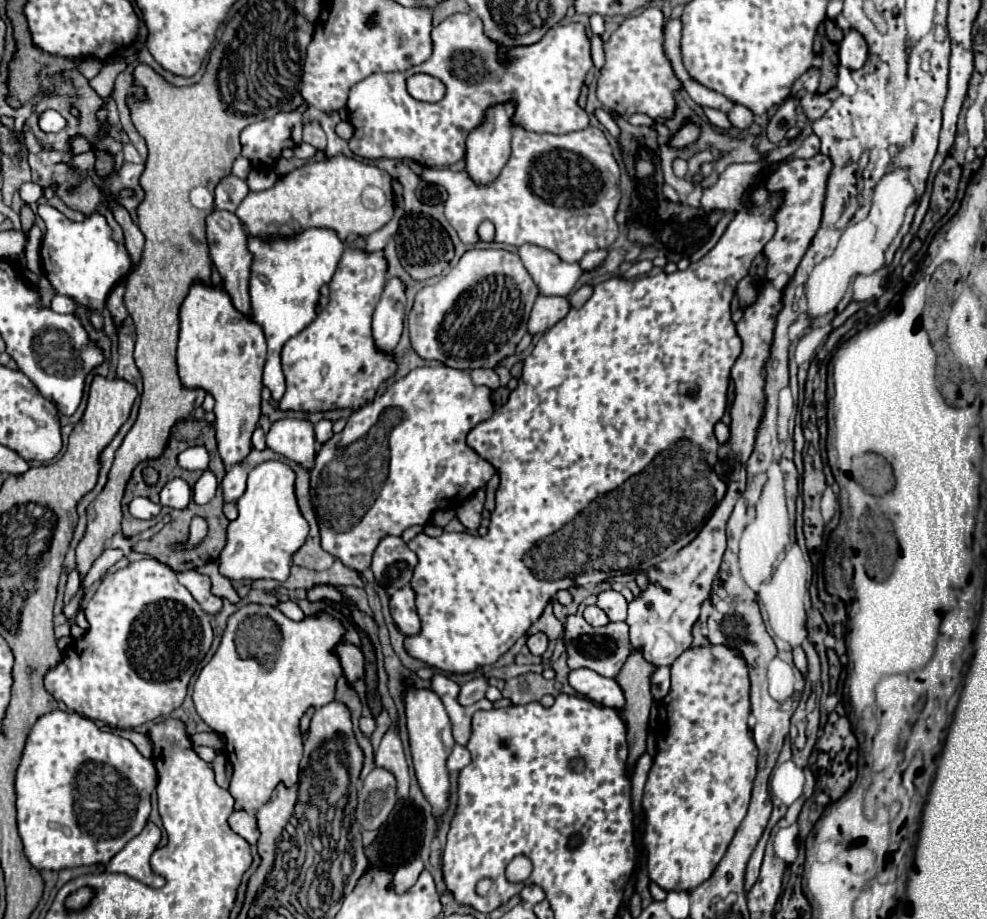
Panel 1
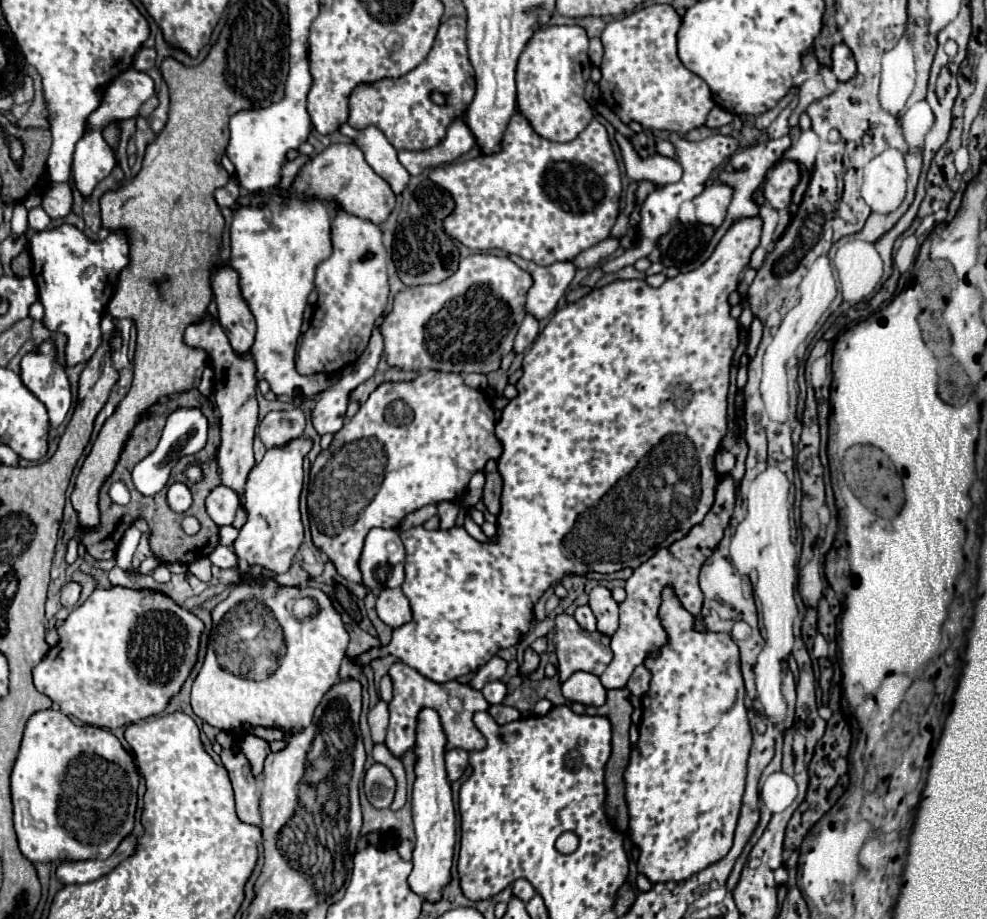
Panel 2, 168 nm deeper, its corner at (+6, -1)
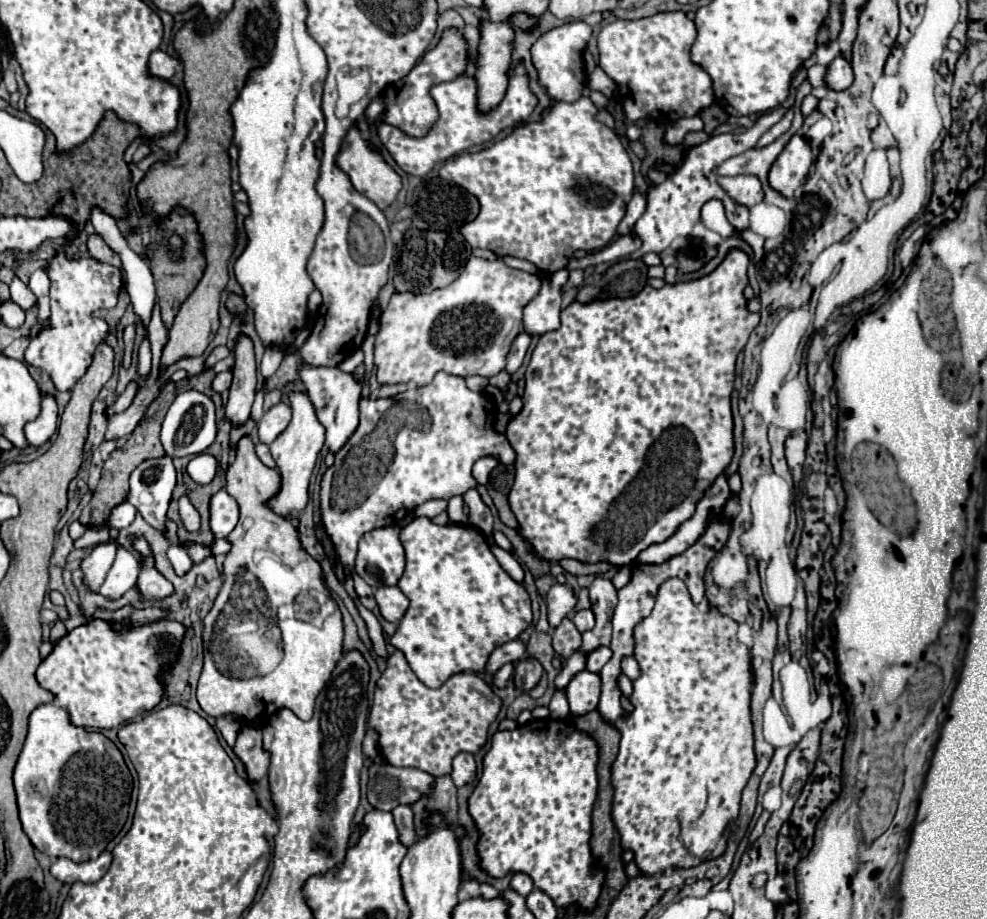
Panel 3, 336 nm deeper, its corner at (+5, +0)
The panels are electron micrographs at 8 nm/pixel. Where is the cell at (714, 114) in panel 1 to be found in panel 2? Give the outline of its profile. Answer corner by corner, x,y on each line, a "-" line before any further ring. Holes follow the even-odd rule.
649,5
639,11
635,11
629,17
611,21
603,33
603,63
601,63
601,81
599,91
603,103
619,115
619,119
629,125
631,121
641,123
647,129
663,129
663,131
675,131
675,133
689,133
691,129
697,129
705,125
705,119
709,111
715,107
713,95
709,85
681,63
677,55
677,31
681,27
681,17
671,5

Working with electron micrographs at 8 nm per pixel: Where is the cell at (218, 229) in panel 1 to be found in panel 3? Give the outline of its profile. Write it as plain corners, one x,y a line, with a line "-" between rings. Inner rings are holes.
240,334
234,344
234,380
226,402
226,418
232,424
244,424
250,416
254,394
256,394
256,366
254,366
254,344
250,336

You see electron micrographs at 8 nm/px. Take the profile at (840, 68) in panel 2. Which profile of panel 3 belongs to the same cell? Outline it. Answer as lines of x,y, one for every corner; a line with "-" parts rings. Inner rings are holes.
840,54
834,58
834,62
828,66
826,74
826,86
832,90
846,90
854,80
854,72
850,62

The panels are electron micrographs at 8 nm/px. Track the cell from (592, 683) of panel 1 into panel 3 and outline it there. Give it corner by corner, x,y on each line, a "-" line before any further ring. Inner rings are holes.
588,670
578,672
566,686
566,696
570,712
576,716
596,710
600,700
600,676

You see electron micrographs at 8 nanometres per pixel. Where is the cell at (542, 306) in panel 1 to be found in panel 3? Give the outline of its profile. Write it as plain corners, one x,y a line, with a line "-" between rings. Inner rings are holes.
522,332
516,338
516,342
512,342
512,348
510,348
510,354
508,354
508,364
506,364
506,370
510,374
514,374
520,368
520,364
524,360
524,354
526,354
526,350
530,346
530,340
532,340
532,336
528,332

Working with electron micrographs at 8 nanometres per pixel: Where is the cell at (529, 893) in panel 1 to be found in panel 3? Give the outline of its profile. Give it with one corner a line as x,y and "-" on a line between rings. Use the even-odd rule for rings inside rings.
514,874
512,882
510,882
510,888
516,890
518,894
522,894
522,896
528,896
534,890
534,882
528,874

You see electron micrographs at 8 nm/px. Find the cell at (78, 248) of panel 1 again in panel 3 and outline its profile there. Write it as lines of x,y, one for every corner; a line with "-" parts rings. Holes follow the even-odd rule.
56,252
46,266
50,278
50,320
48,326
26,348
24,360
46,370
58,390
70,390
84,376
92,362
92,354
110,332
108,322
94,316
100,308
114,308
122,288
122,274
110,264
102,264
92,256
72,260
64,252

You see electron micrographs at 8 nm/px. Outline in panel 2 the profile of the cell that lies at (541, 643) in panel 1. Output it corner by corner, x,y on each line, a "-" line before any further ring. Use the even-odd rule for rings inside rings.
527,649
527,651
525,651
525,661
523,661
523,665
519,667
519,673
521,673
521,675
531,675
537,667
539,667
539,655
537,655
533,649

